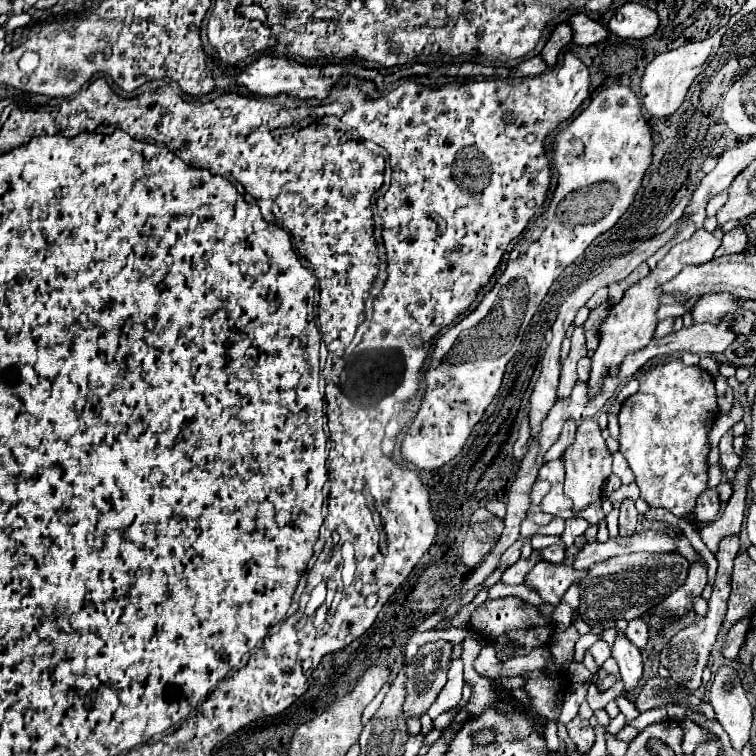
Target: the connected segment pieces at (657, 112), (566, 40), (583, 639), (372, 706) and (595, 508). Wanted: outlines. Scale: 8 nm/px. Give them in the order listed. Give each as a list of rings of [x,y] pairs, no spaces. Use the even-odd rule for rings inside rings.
[[[718,31],[704,41],[692,41],[692,43],[686,43],[686,45],[674,49],[674,51],[666,51],[666,53],[658,55],[654,71],[652,71],[652,63],[648,63],[644,77],[642,77],[642,83],[640,83],[640,95],[642,95],[642,103],[644,103],[646,111],[652,117],[668,117],[678,111],[678,107],[684,103],[684,97],[686,97],[692,81],[714,59],[714,55],[722,43],[722,37],[724,35],[720,35],[720,31]]]
[[[566,23],[558,25],[558,27],[552,31],[552,35],[550,35],[550,39],[548,39],[548,43],[546,43],[544,51],[542,51],[542,57],[544,57],[544,61],[548,63],[548,67],[554,67],[554,65],[558,63],[560,51],[572,45],[572,35],[574,35],[574,31],[572,31],[572,27],[566,25]]]
[[[589,633],[580,637],[575,645],[573,661],[583,662],[585,650],[587,650],[591,646],[591,640],[593,640],[593,633]]]
[[[389,682],[384,684],[382,689],[379,691],[376,697],[372,700],[372,702],[365,707],[363,715],[362,715],[363,725],[365,725],[374,716],[376,711],[379,709],[380,705],[382,704],[382,701],[384,700],[384,697],[387,695],[388,691],[390,690],[390,685],[391,683]]]
[[[602,497],[600,501],[588,505],[586,509],[582,509],[582,517],[590,523],[590,525],[600,525],[600,521],[604,521],[604,511],[602,511]]]

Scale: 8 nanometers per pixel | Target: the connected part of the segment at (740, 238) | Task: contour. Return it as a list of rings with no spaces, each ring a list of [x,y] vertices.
[[[736,227],[732,231],[728,231],[722,239],[722,245],[720,249],[716,251],[716,257],[722,257],[722,255],[732,255],[732,253],[744,253],[748,245],[748,237],[744,233],[742,227]]]

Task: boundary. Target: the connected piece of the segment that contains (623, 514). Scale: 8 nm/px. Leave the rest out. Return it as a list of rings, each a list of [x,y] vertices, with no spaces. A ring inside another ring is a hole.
[[[630,499],[622,501],[622,507],[620,507],[620,535],[622,537],[634,535],[636,523],[638,523],[638,511],[634,507],[634,501],[630,501]]]

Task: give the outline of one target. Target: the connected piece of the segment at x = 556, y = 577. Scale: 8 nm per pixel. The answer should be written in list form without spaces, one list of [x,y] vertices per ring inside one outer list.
[[[540,561],[538,565],[534,565],[532,571],[528,571],[524,583],[536,589],[546,603],[558,605],[568,587],[580,583],[586,575],[588,569],[578,571],[568,565],[552,565],[548,561]]]

